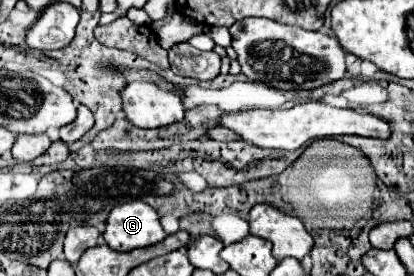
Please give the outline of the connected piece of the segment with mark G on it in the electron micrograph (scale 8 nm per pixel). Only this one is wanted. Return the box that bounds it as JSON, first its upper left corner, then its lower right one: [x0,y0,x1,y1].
[103,200,165,250]

